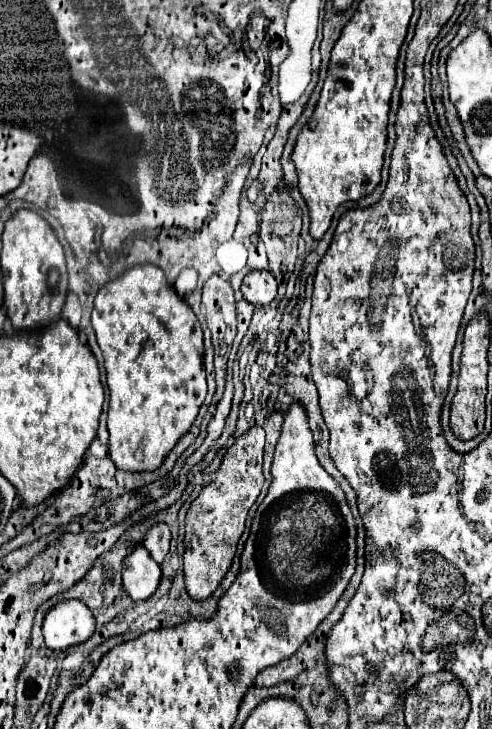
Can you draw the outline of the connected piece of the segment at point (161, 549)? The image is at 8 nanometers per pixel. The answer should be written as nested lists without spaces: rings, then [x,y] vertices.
[[[155,523],[147,533],[145,539],[141,541],[141,545],[145,545],[145,549],[149,551],[149,555],[161,563],[163,557],[169,551],[169,541],[171,541],[171,531],[165,523]]]

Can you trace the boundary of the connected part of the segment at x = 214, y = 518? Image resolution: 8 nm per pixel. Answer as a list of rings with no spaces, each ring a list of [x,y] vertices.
[[[251,427],[247,433],[237,437],[233,445],[223,455],[221,467],[217,469],[217,479],[209,483],[199,497],[189,505],[185,515],[185,587],[189,595],[197,601],[207,599],[225,577],[231,559],[237,551],[237,541],[245,529],[245,517],[255,499],[259,497],[263,485],[263,447],[265,431],[261,427]]]

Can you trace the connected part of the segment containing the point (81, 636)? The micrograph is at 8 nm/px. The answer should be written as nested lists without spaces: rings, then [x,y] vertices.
[[[61,601],[45,613],[41,631],[49,649],[65,651],[93,635],[95,617],[83,601]]]

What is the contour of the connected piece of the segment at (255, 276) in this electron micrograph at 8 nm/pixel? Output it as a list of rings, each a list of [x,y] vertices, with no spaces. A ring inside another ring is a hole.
[[[267,269],[249,271],[241,283],[241,293],[251,305],[265,307],[277,295],[277,281]]]

